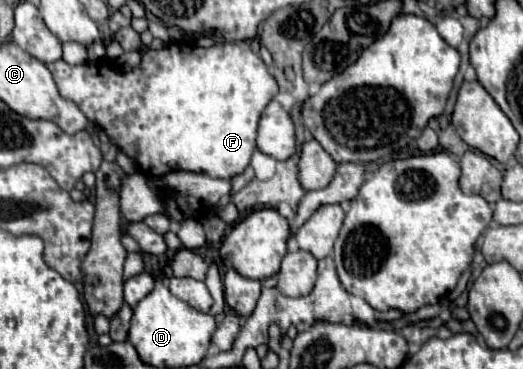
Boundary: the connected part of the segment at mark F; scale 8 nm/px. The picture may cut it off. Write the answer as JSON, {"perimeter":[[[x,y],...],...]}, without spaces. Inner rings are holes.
{"perimeter":[[[169,43],[159,51],[149,49],[131,71],[119,71],[107,61],[69,65],[63,59],[47,65],[65,99],[75,101],[91,123],[97,123],[113,145],[123,149],[147,177],[163,177],[171,171],[205,173],[217,179],[233,179],[243,173],[257,149],[257,123],[267,103],[277,95],[279,85],[267,65],[249,47],[217,43],[209,49],[197,45]]]}

